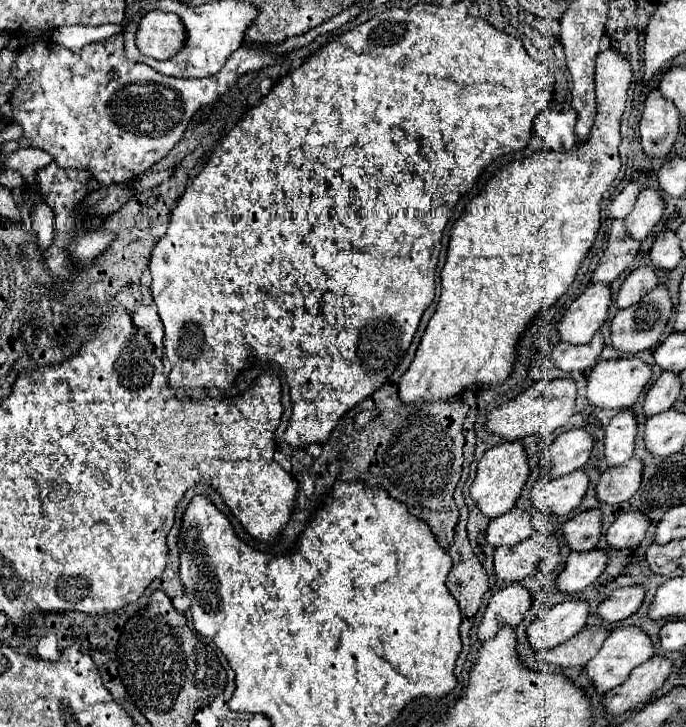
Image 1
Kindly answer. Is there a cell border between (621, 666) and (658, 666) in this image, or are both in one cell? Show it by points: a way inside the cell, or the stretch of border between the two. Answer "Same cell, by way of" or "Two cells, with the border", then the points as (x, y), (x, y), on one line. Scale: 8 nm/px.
Two cells, with the border (603, 695), (608, 693), (613, 687), (621, 685), (637, 665), (645, 663), (645, 661), (654, 657), (658, 652)

